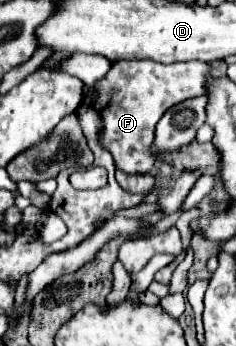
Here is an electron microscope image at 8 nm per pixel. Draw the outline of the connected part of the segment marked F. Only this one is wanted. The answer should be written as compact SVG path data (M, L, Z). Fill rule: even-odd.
M131 61L131 63L115 63L113 71L125 69L125 77L111 81L111 73L109 79L105 79L105 83L97 83L97 101L95 101L95 109L101 111L103 117L103 131L101 131L101 143L103 147L113 155L115 165L125 171L125 173L149 173L153 169L153 155L149 155L149 147L153 145L153 133L155 133L155 125L157 121L163 117L163 113L197 95L205 93L205 79L209 77L209 65L207 63L197 63L197 61L185 61L185 63L173 63L173 65L163 65L163 63L153 63L153 61Z

